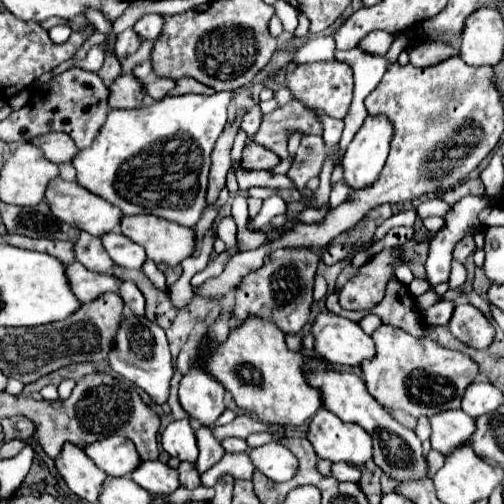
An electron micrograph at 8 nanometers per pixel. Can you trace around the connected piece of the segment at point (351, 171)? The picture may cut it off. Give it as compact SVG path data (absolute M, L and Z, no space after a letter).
M385 117L365 119L341 159L343 179L351 189L365 189L377 181L389 153L391 137L393 127Z

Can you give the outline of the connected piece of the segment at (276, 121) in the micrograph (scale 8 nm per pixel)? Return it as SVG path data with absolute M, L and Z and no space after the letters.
M291 101L287 105L276 108L275 111L267 113L261 121L259 131L253 135L253 143L263 145L263 147L271 149L273 153L277 153L281 159L285 159L287 157L287 137L293 131L303 131L303 133L309 133L309 135L321 135L323 133L317 117L311 111L305 111L305 106L299 101Z

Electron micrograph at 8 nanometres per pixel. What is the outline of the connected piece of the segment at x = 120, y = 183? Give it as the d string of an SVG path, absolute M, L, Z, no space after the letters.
M221 91L213 95L175 95L165 97L151 107L141 109L111 109L105 125L99 129L93 145L75 155L77 183L97 197L117 205L123 215L151 213L167 221L193 227L205 209L205 189L211 165L211 149L227 123L227 105L235 91Z

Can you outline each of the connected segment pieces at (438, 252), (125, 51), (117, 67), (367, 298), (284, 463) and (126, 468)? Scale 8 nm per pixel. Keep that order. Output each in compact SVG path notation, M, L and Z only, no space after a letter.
M467 195L463 199L459 199L457 203L451 205L451 209L447 211L445 215L445 227L437 231L437 235L431 239L429 243L429 257L425 261L425 269L427 269L427 279L431 285L439 285L443 281L449 279L449 267L451 267L451 261L453 261L453 249L455 245L467 237L467 235L473 235L475 229L481 225L479 221L479 213L489 205L489 199L483 197L483 195Z
M125 29L119 37L117 37L117 43L115 43L115 55L119 59L125 59L129 55L133 55L141 45L141 39L137 37L137 33L133 29Z
M103 43L103 49L105 49L105 63L103 63L103 67L99 69L99 77L105 79L107 85L109 85L109 83L111 83L113 79L117 79L123 71L121 71L121 63L117 61L117 57L111 55L107 43Z
M385 249L373 261L365 263L357 275L339 291L339 303L347 310L370 310L385 293L387 281L393 277L393 263L399 249Z
M267 443L263 447L251 449L249 457L257 469L261 469L273 481L287 481L295 475L295 457L289 449L279 443Z
M119 435L95 441L93 445L87 445L83 451L91 461L95 461L95 465L101 471L113 477L127 475L139 465L135 445Z

